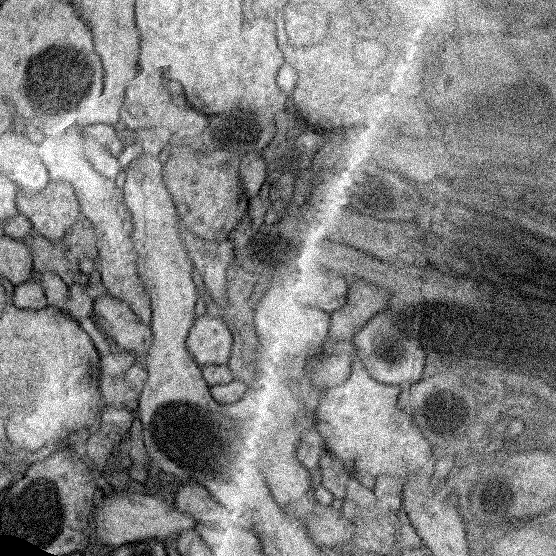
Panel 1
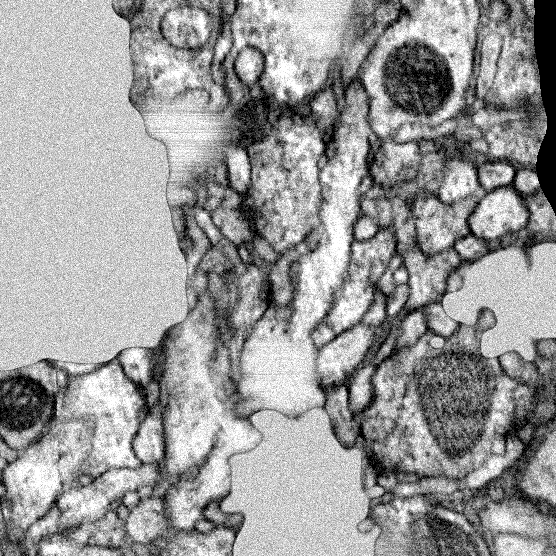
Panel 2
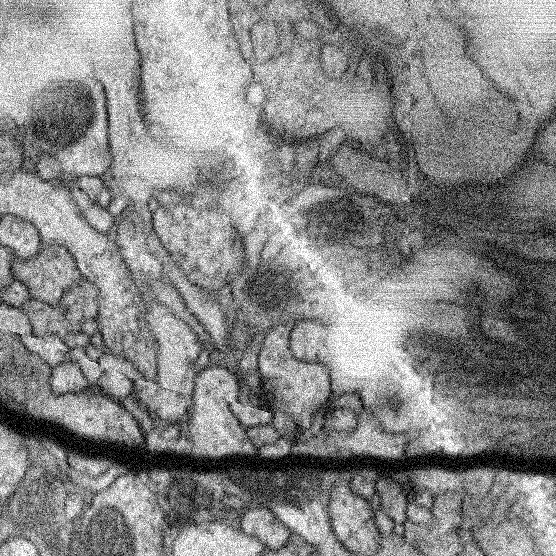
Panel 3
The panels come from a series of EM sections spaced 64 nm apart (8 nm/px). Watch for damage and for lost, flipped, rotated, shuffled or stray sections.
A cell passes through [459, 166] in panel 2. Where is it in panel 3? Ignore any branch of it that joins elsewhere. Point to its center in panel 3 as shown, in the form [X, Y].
[20, 237]

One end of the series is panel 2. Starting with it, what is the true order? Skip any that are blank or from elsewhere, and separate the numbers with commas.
2, 1, 3

